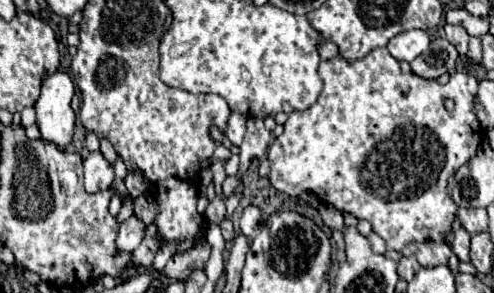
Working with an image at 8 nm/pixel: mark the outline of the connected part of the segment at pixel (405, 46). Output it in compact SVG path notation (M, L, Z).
M412 29L412 31L404 31L396 37L392 37L388 43L388 51L394 59L410 63L414 57L418 57L422 51L426 51L428 43L430 43L430 37L426 31Z

